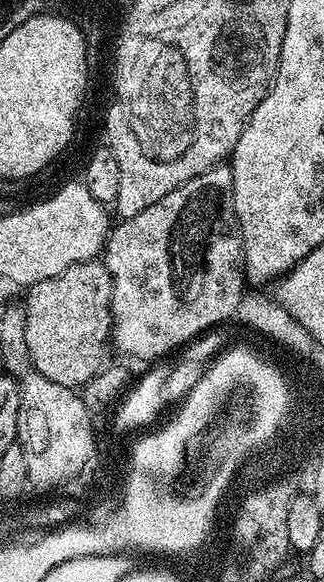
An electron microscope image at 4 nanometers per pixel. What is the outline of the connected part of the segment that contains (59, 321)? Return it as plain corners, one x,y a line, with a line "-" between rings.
93,259
70,265
68,271
60,271
60,275
52,279
40,279
40,283
25,290
24,339
28,341
28,355
34,369
44,375
44,379
81,387
107,364
113,286
105,264

